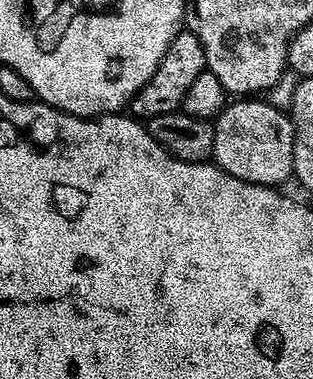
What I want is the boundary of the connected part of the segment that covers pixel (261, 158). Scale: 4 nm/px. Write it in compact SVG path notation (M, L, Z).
M240 97L229 102L216 116L214 126L215 166L247 183L279 188L294 175L296 130L287 110L276 108L260 97Z

